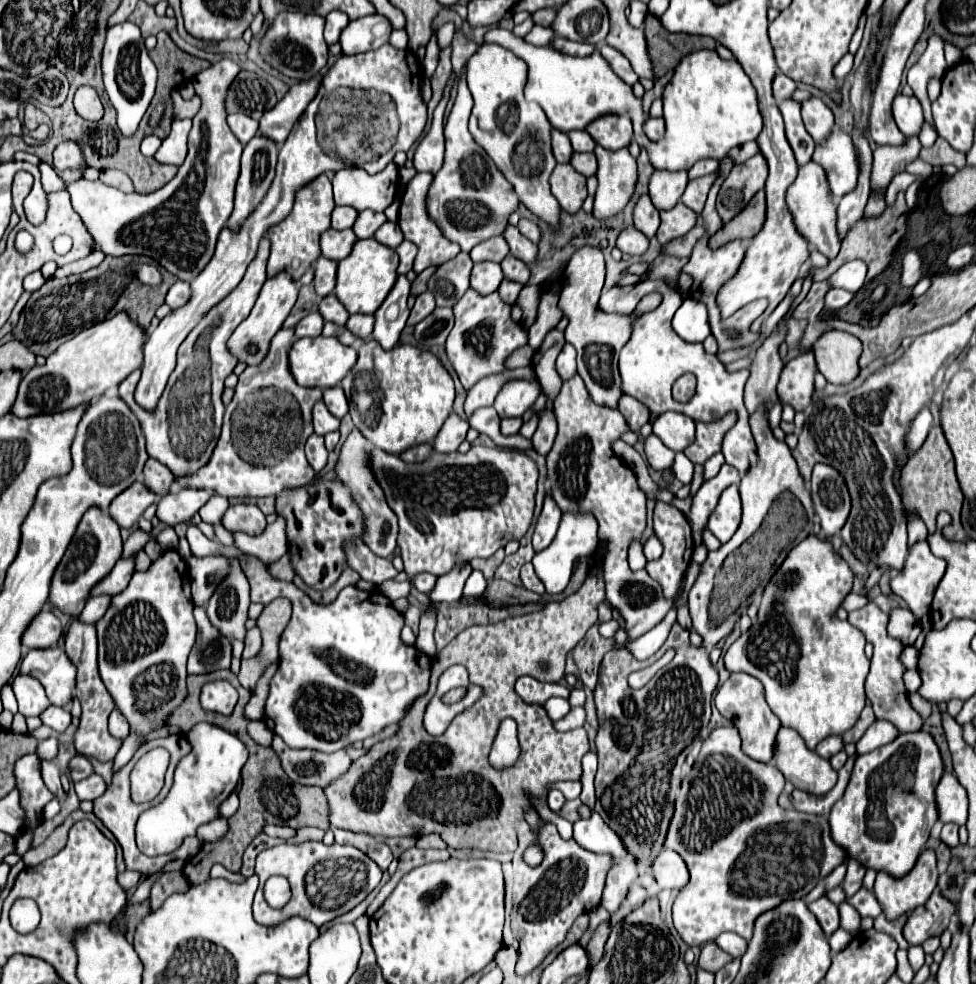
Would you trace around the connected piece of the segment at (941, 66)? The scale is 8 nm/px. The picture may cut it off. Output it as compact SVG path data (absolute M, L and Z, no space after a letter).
M930 37L928 41L928 49L924 51L924 55L908 69L908 85L914 89L916 99L922 99L922 109L924 115L930 115L930 99L926 93L928 81L930 79L942 79L942 75L946 73L946 61L944 61L944 45L940 37Z

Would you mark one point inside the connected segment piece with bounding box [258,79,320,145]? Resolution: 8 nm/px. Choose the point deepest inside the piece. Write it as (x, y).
(278, 122)

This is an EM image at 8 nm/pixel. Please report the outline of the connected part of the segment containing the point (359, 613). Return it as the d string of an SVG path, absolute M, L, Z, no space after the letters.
M254 555L238 557L244 575L252 587L252 601L268 605L276 597L286 597L292 603L292 617L278 643L278 671L270 679L270 693L264 707L264 723L272 733L292 749L316 749L332 753L346 749L348 745L362 741L390 723L398 723L406 715L406 707L412 705L428 689L430 659L416 647L404 645L400 631L404 617L390 601L376 589L360 591L354 585L344 587L338 597L328 603L314 603L294 583L286 583L268 573L268 565Z

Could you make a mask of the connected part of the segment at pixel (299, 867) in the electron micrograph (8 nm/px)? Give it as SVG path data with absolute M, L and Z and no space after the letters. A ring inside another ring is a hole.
M306 841L298 845L282 843L262 851L256 857L256 875L260 877L260 887L254 897L254 919L260 925L276 927L278 923L284 923L286 919L298 915L302 919L308 919L316 927L322 927L328 921L354 909L360 901L364 901L366 895L380 883L382 869L378 869L376 863L366 853L354 849L352 845L338 845L338 843L324 845L318 841ZM272 875L288 877L292 887L292 899L282 909L268 907L262 895L264 881Z

